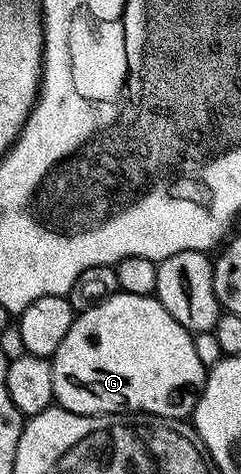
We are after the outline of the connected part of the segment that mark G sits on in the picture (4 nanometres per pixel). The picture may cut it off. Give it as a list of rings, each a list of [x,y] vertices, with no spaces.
[[[118,291],[114,298],[106,298],[98,306],[79,313],[73,319],[62,346],[51,357],[54,378],[54,400],[59,407],[100,416],[103,412],[126,412],[145,416],[165,416],[183,420],[196,411],[200,393],[204,391],[206,369],[194,350],[193,333],[187,332],[179,322],[160,305],[155,295],[126,294]]]

